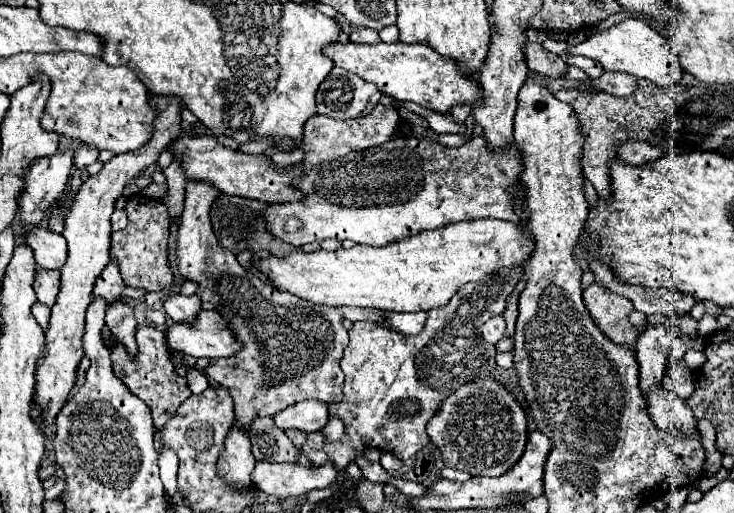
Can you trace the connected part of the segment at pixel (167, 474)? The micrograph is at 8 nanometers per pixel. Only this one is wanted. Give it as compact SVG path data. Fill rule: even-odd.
M166 446L160 448L158 454L158 466L160 466L160 478L164 482L166 494L174 496L176 492L176 472L178 472L178 456L170 452Z

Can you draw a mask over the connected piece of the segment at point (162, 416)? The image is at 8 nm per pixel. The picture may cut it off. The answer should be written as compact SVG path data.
M142 326L136 330L136 342L138 342L138 358L132 360L120 344L114 344L112 348L112 362L114 362L114 374L128 386L132 394L136 394L140 400L144 400L152 412L154 426L162 428L166 420L170 420L178 406L192 394L186 378L180 378L174 372L174 364L170 360L170 352L166 350L164 332L152 326Z

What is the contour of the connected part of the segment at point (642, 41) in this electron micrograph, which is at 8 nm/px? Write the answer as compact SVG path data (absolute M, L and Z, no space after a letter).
M626 18L608 30L592 34L586 42L572 46L570 54L580 54L598 60L604 70L628 72L632 76L646 78L656 86L664 86L664 88L676 84L682 78L682 64L678 62L672 50L672 40L668 40L660 32L654 32L644 20L636 20L636 18Z

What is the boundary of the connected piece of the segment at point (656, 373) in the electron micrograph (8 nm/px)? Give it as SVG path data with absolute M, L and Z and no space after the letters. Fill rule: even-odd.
M658 324L656 328L648 328L640 334L638 342L636 342L636 360L640 366L640 388L644 392L644 398L648 396L646 392L652 392L652 388L660 388L662 380L664 380L664 370L666 370L666 354L672 346L672 342L680 336L680 330L670 328L670 326L662 326Z

